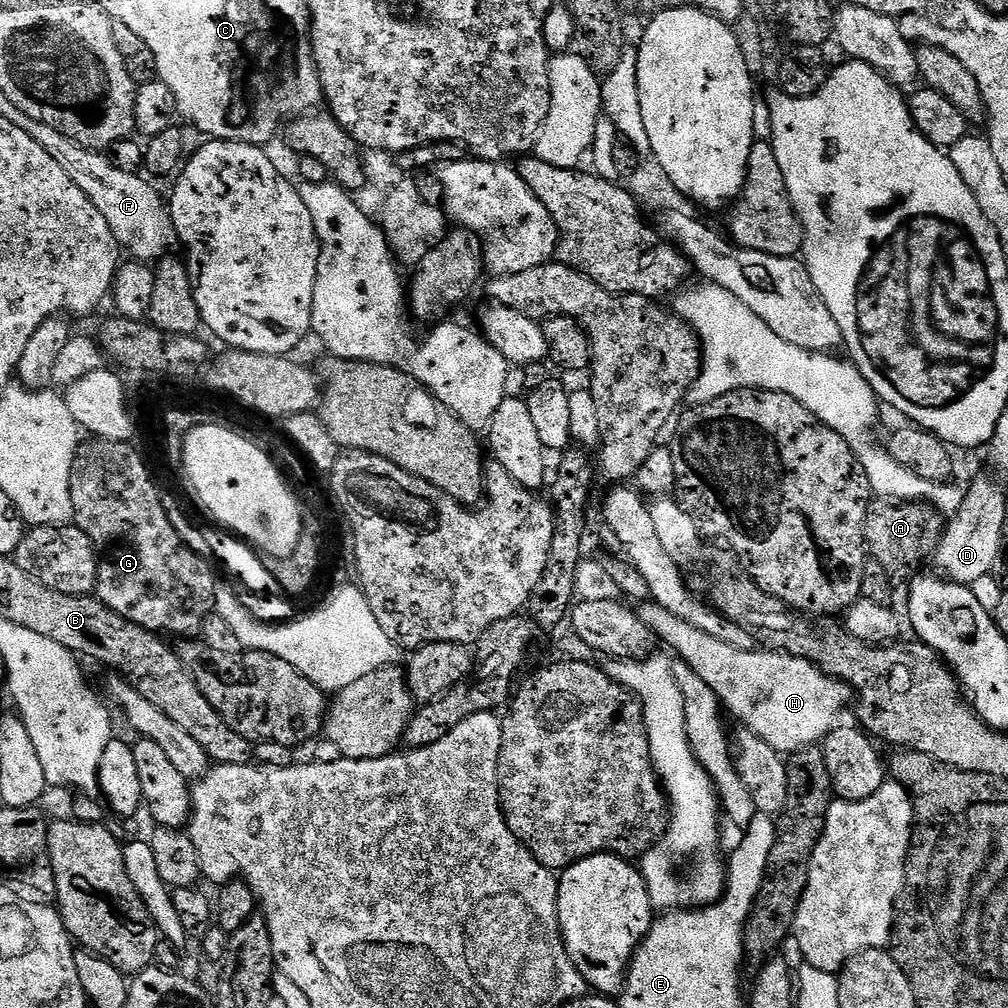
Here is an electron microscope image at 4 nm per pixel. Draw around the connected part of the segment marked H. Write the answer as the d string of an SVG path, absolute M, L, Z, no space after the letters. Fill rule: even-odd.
M645 602L639 605L640 616L652 629L657 641L669 644L676 656L693 668L710 689L714 690L721 705L728 708L741 720L743 727L764 739L781 754L798 752L802 748L819 745L824 737L837 727L840 711L848 704L850 689L842 681L827 676L822 669L810 661L788 652L771 650L742 650L710 638L675 617L661 604Z

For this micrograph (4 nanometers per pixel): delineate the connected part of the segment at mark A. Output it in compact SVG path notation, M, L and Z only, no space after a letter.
M887 498L873 499L868 506L864 523L864 543L869 557L883 570L896 586L907 585L921 571L924 560L931 561L940 547L946 527L945 517L931 503L897 502Z

